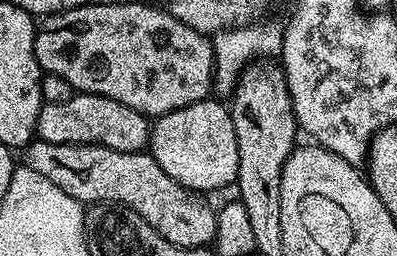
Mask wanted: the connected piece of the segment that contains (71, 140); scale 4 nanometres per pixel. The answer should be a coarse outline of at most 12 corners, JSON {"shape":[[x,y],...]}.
{"shape":[[113,97],[44,103],[35,134],[117,153],[151,142],[148,116]]}

